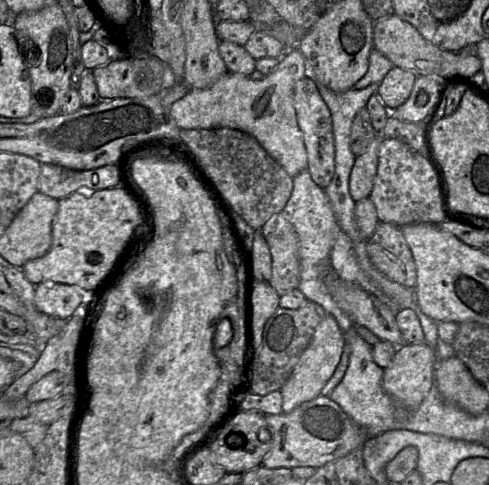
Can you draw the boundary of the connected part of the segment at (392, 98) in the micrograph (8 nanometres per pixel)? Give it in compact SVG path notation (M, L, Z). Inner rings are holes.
M393 66L377 85L376 94L388 110L395 110L410 96L416 77L410 70Z

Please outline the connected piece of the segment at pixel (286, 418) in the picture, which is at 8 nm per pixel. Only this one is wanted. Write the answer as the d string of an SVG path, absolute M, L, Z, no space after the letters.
M321 394L289 413L265 414L265 419L272 437L271 450L262 460L266 468L319 468L362 447L367 440L361 427L340 406Z

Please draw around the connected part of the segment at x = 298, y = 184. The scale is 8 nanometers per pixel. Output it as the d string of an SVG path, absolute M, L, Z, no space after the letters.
M304 169L293 178L291 196L280 213L294 226L299 239L300 282L298 289L308 301L319 304L326 314L333 316L343 333L348 331L353 323L335 304L324 283L324 276L328 269L331 269L330 253L341 229L327 194L312 180L308 169Z

